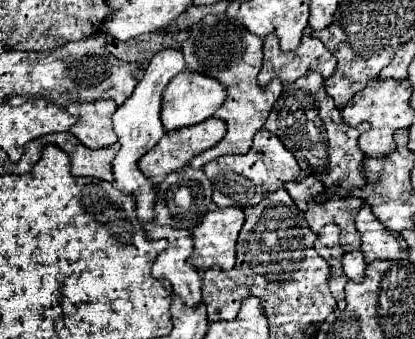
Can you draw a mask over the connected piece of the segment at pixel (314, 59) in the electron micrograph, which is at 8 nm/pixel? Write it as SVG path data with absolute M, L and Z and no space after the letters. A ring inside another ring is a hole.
M307 26L299 48L293 52L281 52L277 36L265 36L265 62L259 72L259 84L267 84L273 76L279 76L283 84L289 84L311 70L321 72L323 78L329 78L335 70L335 56L311 34L313 30Z

